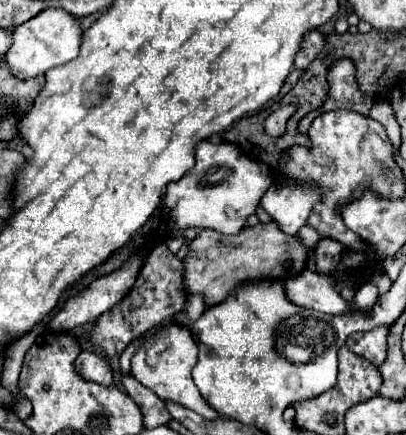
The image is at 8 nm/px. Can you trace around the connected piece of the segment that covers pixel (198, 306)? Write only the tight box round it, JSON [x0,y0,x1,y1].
[182,295,206,324]

